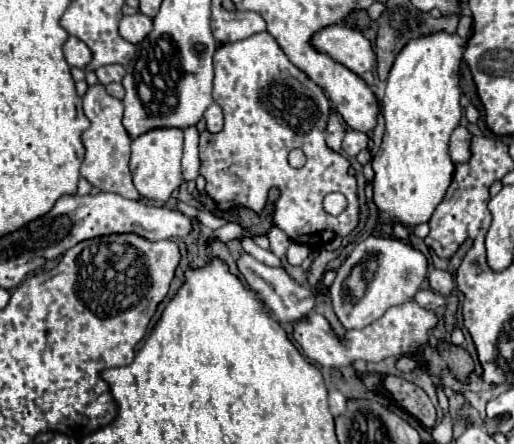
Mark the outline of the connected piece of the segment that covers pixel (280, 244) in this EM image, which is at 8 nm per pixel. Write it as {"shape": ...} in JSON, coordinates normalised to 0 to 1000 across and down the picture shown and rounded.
{"shape":[[[529,509],[529,514],[518,523],[518,532],[521,532],[521,541],[525,541],[525,563],[529,563],[541,581],[553,581],[560,554],[568,550],[568,541],[564,541],[545,514],[537,514],[537,509]]]}

